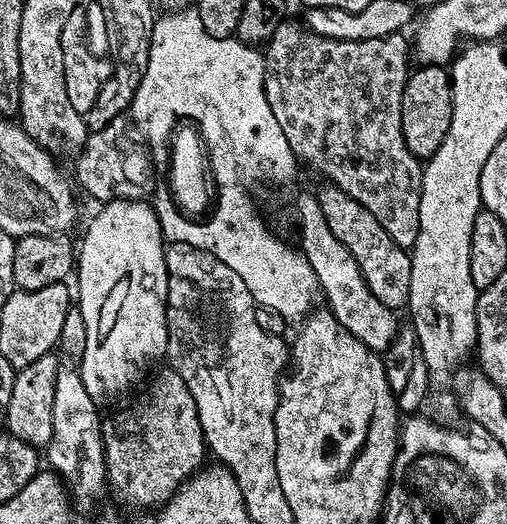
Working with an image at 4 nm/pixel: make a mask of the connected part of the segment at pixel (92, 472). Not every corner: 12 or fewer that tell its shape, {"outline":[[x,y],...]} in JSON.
{"outline":[[76,366],[54,378],[46,464],[77,505],[106,488],[102,412]]}

